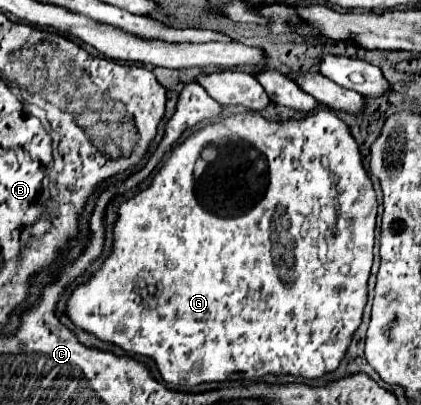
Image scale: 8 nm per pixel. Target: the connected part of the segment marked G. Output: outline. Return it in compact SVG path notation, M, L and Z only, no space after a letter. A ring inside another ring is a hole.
M254 111L226 117L216 125L206 125L186 141L174 145L152 185L140 191L134 199L128 199L120 205L120 217L114 229L114 253L104 261L104 265L92 275L88 283L74 289L66 313L78 327L102 341L116 343L127 354L152 357L162 379L172 385L224 381L232 373L246 373L248 379L262 377L266 373L290 373L308 379L320 377L340 365L344 351L360 325L366 305L368 275L374 257L372 249L376 209L376 193L372 189L368 173L362 167L358 145L350 135L346 123L342 123L334 111L316 111L302 121L286 123L268 121Z

